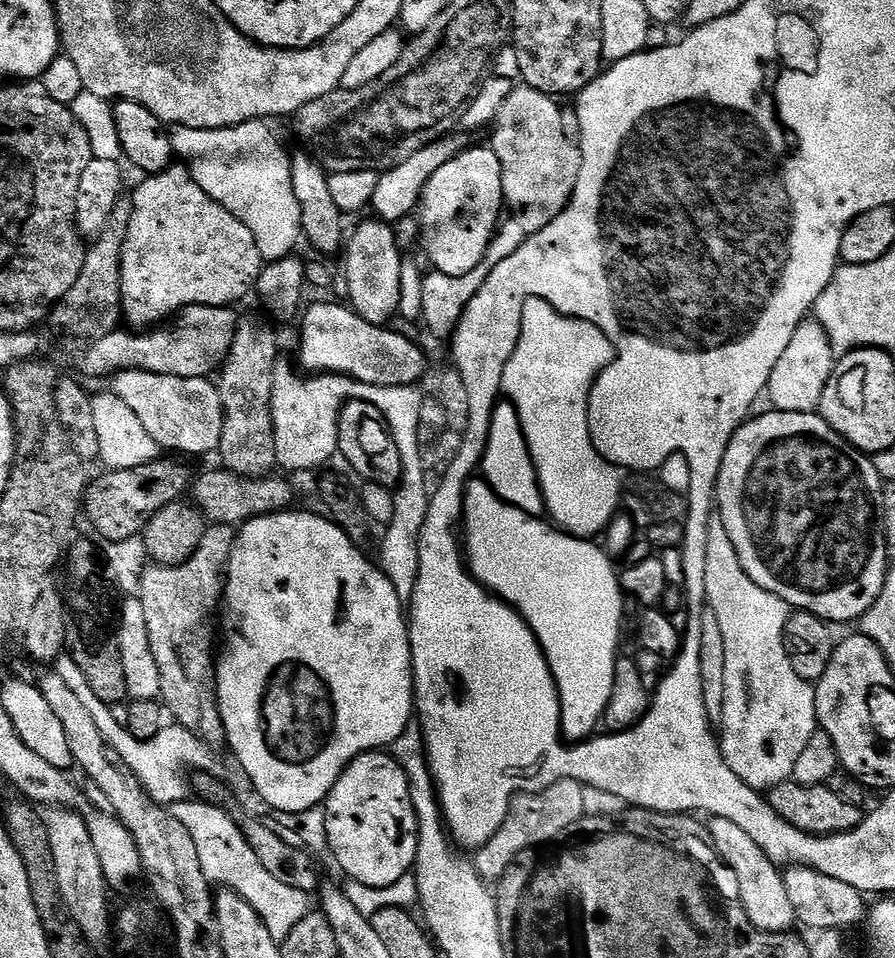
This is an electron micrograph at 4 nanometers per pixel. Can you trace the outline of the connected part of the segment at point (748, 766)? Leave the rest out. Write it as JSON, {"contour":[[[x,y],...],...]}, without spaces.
{"contour":[[[713,539],[706,548],[712,569],[709,567],[706,572],[704,595],[707,607],[718,618],[718,627],[726,642],[726,698],[724,713],[718,722],[720,752],[726,766],[730,766],[742,782],[757,790],[770,790],[792,780],[798,757],[806,750],[806,742],[818,731],[816,689],[794,674],[794,666],[790,666],[784,649],[784,627],[790,615],[787,602],[755,584],[746,574],[734,546],[727,539],[719,539]]]}

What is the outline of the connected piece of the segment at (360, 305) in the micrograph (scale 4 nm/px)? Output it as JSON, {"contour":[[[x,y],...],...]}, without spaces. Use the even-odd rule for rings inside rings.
{"contour":[[[371,218],[365,224],[360,224],[356,229],[351,229],[350,239],[343,249],[344,272],[348,275],[348,300],[352,311],[357,312],[363,320],[371,324],[381,326],[387,325],[388,320],[397,319],[400,310],[400,299],[402,298],[402,262],[405,257],[400,253],[396,245],[396,236],[393,225],[385,224],[379,218]]]}

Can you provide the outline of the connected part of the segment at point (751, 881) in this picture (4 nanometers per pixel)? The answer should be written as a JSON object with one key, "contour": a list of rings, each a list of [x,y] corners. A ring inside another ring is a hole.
{"contour":[[[711,817],[707,825],[710,842],[721,860],[734,870],[738,879],[739,898],[743,902],[747,916],[756,928],[764,932],[782,932],[795,925],[795,912],[786,893],[781,871],[769,860],[769,856],[755,845],[754,840],[734,822],[726,818]]]}

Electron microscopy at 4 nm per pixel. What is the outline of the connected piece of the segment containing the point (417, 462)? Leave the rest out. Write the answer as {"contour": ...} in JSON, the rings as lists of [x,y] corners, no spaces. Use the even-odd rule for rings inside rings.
{"contour":[[[285,362],[277,363],[272,375],[272,425],[274,426],[274,450],[276,451],[277,465],[288,472],[308,472],[311,468],[323,469],[328,459],[338,452],[338,422],[340,411],[344,409],[349,400],[365,400],[370,406],[374,406],[384,415],[384,422],[388,431],[392,433],[394,442],[398,446],[398,454],[402,458],[404,467],[404,500],[402,496],[402,510],[397,510],[394,518],[383,529],[384,541],[380,544],[380,560],[378,567],[384,571],[386,578],[394,586],[401,602],[411,601],[416,583],[420,577],[420,535],[426,526],[426,518],[430,510],[430,484],[428,488],[428,476],[424,473],[424,456],[420,443],[418,442],[418,410],[422,410],[426,396],[419,392],[416,386],[386,386],[380,388],[377,384],[364,384],[360,380],[349,380],[346,376],[335,374],[320,374],[315,378],[304,378],[299,380],[296,377],[297,369]]]}

